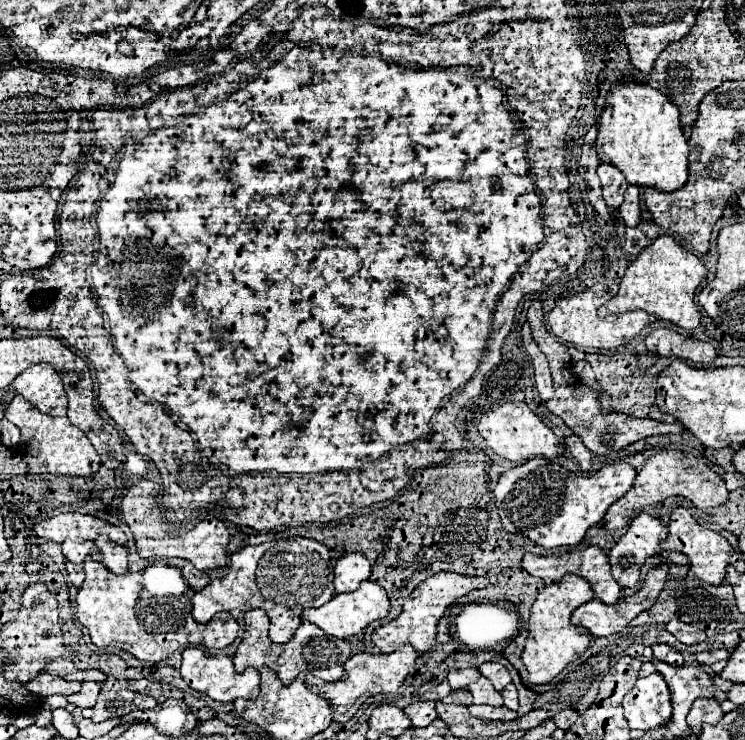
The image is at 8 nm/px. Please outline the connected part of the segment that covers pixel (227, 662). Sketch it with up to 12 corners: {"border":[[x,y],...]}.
{"border":[[182,652],[182,678],[218,702],[256,698],[260,674],[230,656]]}

